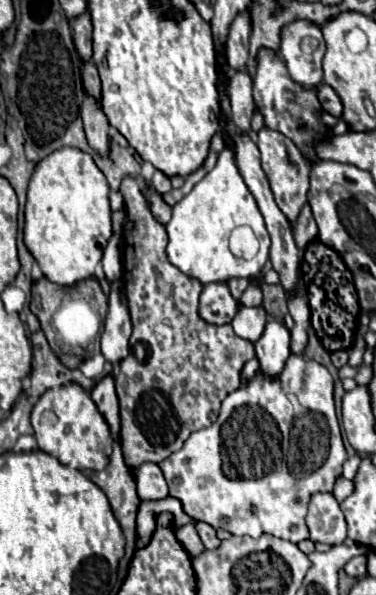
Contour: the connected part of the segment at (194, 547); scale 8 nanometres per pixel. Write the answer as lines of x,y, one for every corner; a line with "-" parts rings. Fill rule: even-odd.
194,524
180,526
180,528
176,530
176,538
180,540
180,544
188,550
188,554
190,554
192,558
196,558
196,556
204,550
204,546
202,546
202,542
200,542
200,536
198,536
198,532
196,532
196,528
194,528

